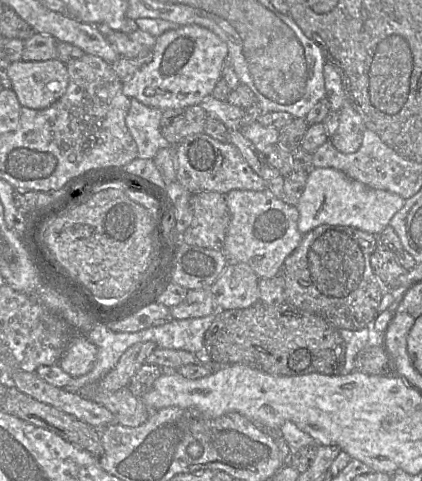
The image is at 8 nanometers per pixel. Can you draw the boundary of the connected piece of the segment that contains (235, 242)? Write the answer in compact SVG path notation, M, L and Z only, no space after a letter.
M231 190L224 197L230 221L222 251L228 262L248 264L259 279L280 275L285 259L297 248L303 237L298 230L297 207L266 190Z

